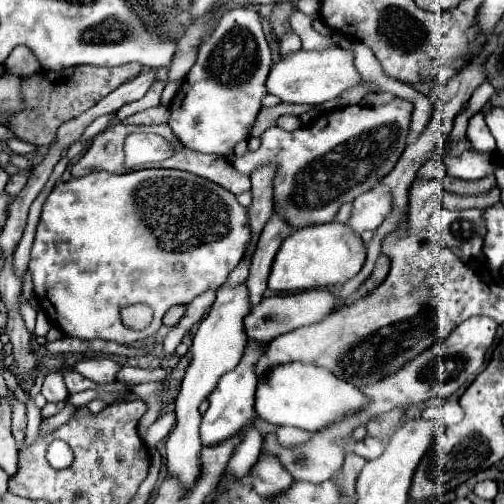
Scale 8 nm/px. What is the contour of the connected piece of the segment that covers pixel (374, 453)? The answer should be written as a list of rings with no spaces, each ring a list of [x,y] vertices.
[[[366,435],[362,441],[354,443],[354,453],[358,453],[360,457],[366,457],[368,461],[380,457],[382,451],[384,451],[384,443],[372,435]]]

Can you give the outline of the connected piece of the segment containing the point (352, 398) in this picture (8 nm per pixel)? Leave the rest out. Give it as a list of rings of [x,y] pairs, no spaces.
[[[292,361],[286,365],[278,365],[270,369],[266,377],[256,387],[256,413],[260,419],[266,419],[272,425],[292,425],[314,433],[324,429],[338,417],[358,411],[358,407],[366,405],[366,397],[350,383],[342,381],[328,369],[320,369],[314,363]]]

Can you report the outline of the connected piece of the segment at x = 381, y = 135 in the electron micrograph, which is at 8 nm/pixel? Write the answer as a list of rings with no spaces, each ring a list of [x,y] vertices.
[[[396,97],[394,101],[380,107],[350,105],[326,111],[318,115],[318,121],[314,121],[314,125],[300,127],[292,133],[282,131],[278,127],[270,127],[262,133],[262,145],[258,151],[246,151],[244,155],[234,155],[234,167],[240,173],[250,175],[254,167],[260,167],[264,163],[276,163],[278,175],[274,179],[274,205],[280,209],[282,217],[296,229],[332,223],[342,203],[354,201],[358,195],[372,189],[394,169],[398,157],[402,155],[408,143],[410,115],[412,115],[412,103]]]

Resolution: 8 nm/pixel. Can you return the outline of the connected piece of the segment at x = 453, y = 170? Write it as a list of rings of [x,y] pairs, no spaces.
[[[466,141],[452,145],[450,153],[444,159],[446,163],[446,173],[452,177],[460,177],[460,179],[482,179],[488,173],[494,173],[490,167],[486,169],[486,155],[478,153],[478,151],[470,151]]]

